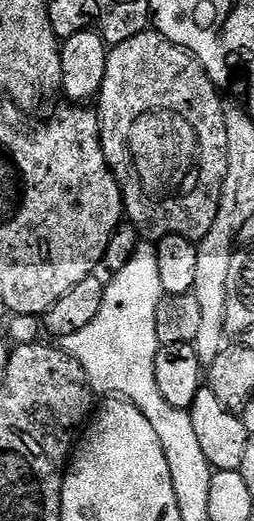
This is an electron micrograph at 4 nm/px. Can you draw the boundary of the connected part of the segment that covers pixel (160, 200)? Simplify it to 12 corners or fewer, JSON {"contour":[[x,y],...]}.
{"contour":[[148,29],[108,50],[99,140],[144,240],[213,229],[219,88]]}

